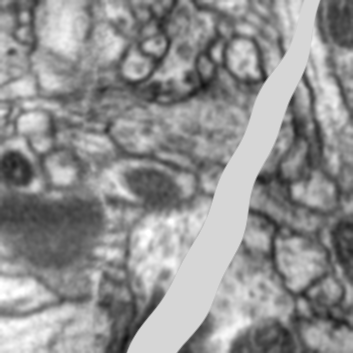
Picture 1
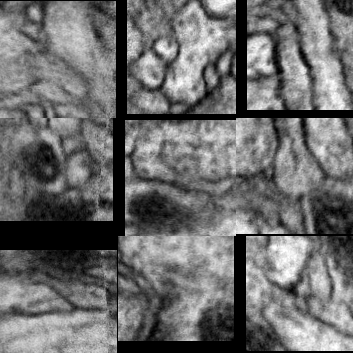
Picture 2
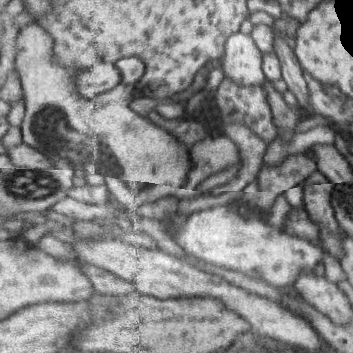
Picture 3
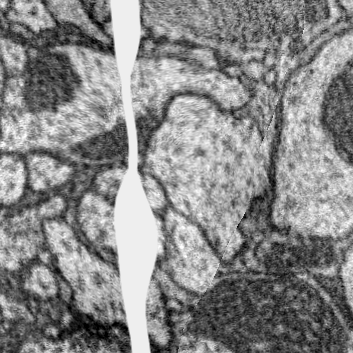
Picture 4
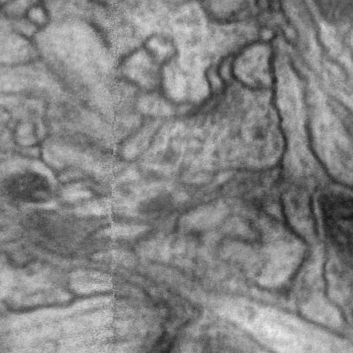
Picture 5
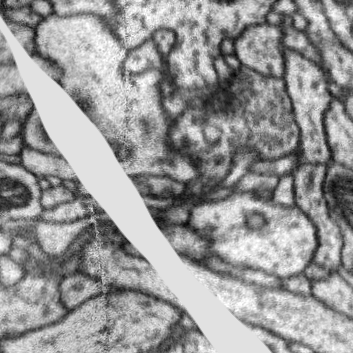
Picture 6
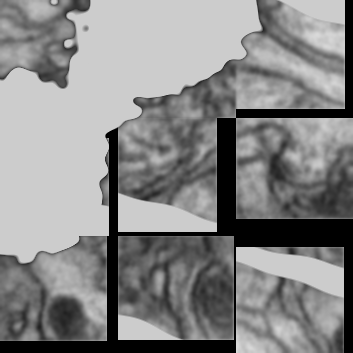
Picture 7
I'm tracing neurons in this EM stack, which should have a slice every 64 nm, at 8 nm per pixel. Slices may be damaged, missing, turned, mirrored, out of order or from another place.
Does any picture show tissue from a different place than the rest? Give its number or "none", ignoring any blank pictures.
4

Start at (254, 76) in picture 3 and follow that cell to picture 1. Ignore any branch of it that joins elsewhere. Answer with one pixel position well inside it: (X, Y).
(242, 61)

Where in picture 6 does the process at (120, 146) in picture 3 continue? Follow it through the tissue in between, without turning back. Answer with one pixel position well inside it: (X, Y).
(98, 102)

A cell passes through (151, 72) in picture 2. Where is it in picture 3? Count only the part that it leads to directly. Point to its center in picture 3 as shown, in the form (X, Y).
(104, 78)

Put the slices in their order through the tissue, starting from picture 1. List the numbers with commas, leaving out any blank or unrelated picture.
1, 2, 5, 6, 7, 3

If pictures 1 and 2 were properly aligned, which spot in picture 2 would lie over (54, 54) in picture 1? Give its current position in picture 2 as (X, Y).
(69, 54)

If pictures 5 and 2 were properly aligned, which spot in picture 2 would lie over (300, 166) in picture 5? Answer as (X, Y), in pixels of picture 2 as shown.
(293, 163)

